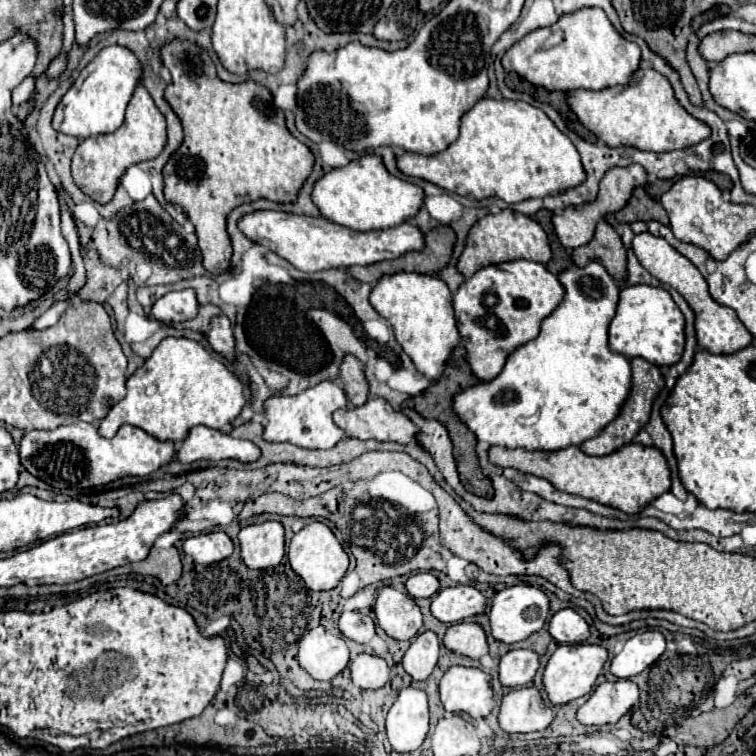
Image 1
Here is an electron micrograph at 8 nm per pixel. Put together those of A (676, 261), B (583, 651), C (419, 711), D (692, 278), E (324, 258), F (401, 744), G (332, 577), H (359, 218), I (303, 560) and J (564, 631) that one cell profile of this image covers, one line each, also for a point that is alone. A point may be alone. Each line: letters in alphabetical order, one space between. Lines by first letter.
A D
B
C F
E
G I
H
J

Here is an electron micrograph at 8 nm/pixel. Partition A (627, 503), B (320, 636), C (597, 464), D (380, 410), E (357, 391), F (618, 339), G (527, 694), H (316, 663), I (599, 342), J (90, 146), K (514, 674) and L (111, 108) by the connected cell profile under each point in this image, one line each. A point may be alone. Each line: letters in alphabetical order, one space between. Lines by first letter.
A C
B H
D
E
F
G
I
J
K
L

